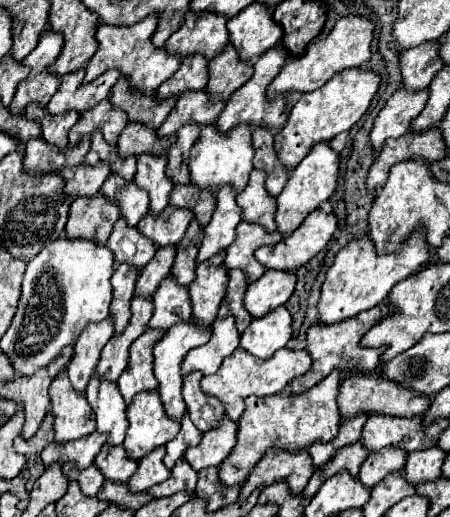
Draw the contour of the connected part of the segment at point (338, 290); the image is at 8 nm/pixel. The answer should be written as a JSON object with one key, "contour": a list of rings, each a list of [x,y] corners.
{"contour":[[[416,231],[416,235],[412,235],[412,239],[408,239],[408,243],[398,253],[392,255],[376,255],[374,243],[368,237],[352,241],[336,255],[332,267],[326,273],[326,281],[322,285],[322,295],[318,303],[320,323],[324,325],[340,323],[344,319],[356,317],[360,311],[368,311],[380,305],[396,283],[416,273],[418,267],[424,265],[428,259],[430,249],[424,243],[424,231]]]}

